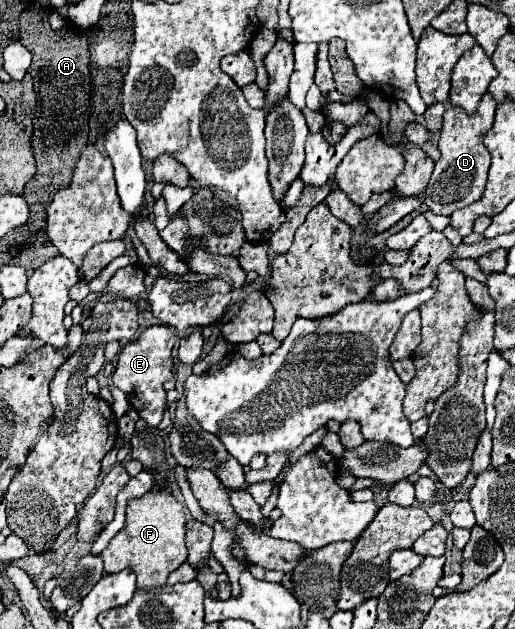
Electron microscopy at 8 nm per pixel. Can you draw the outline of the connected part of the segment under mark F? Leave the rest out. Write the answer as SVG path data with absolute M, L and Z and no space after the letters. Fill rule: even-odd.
M149 491L139 499L127 501L125 527L103 549L105 573L117 573L125 567L137 575L137 587L163 587L169 573L187 561L185 547L185 507L169 491Z

